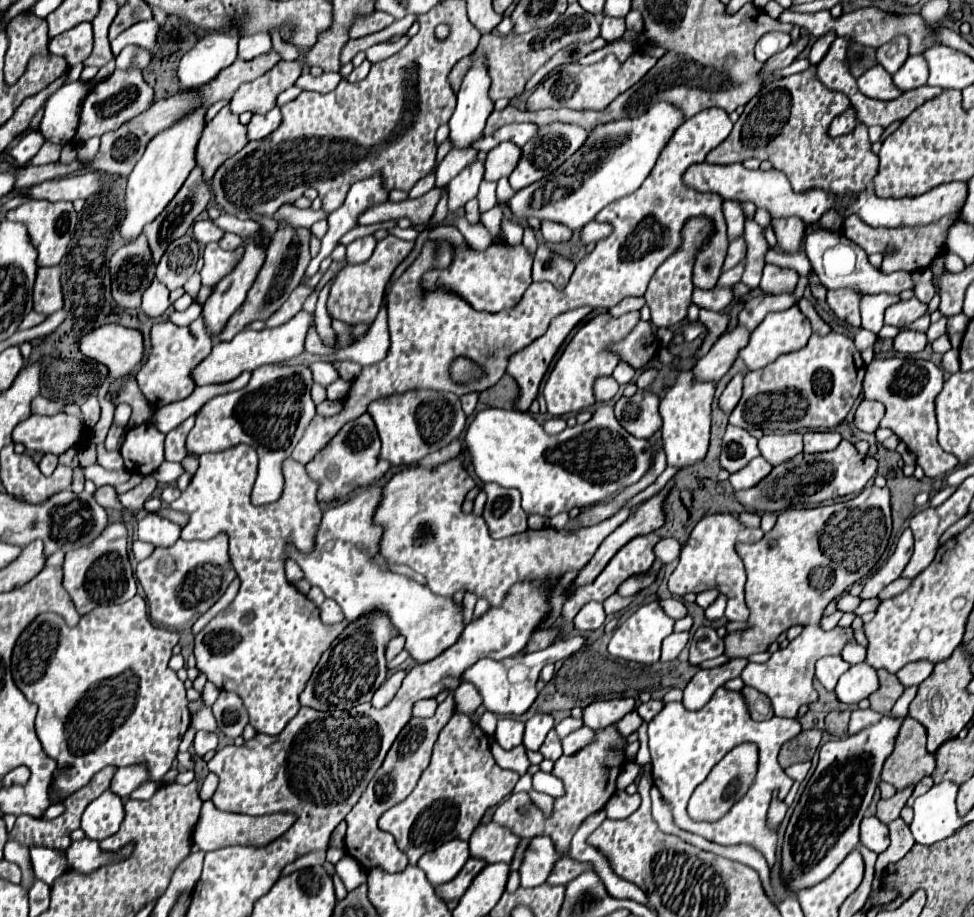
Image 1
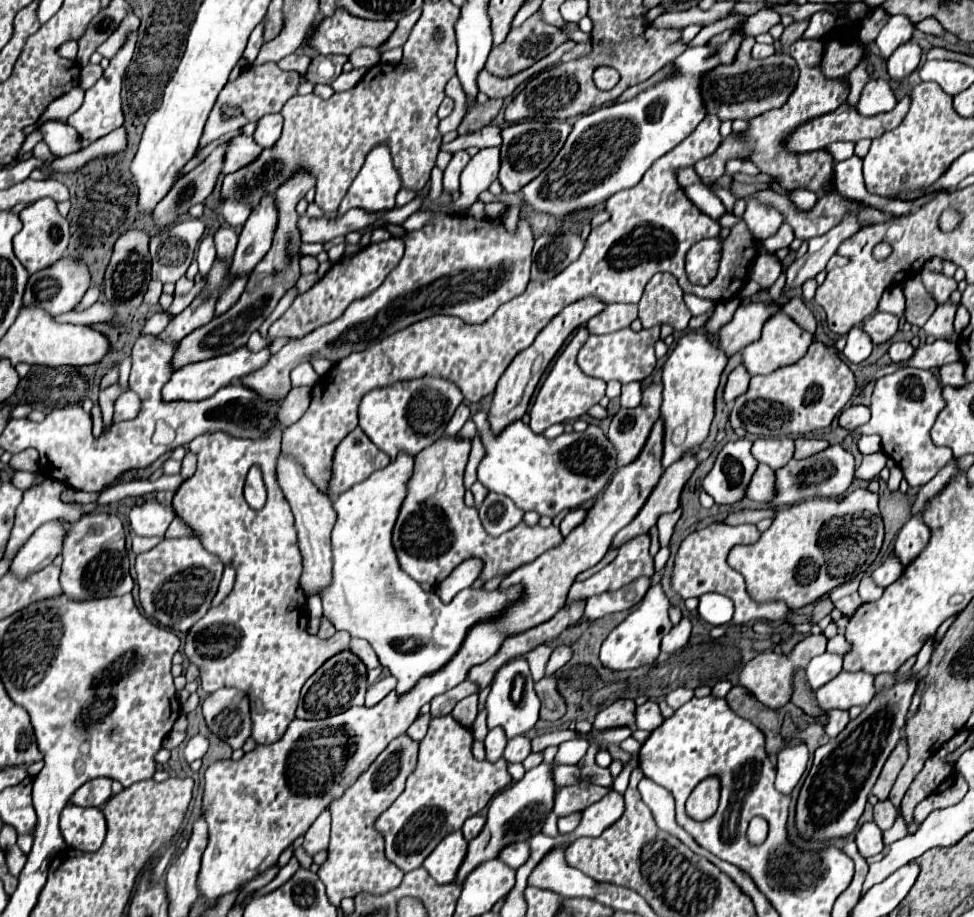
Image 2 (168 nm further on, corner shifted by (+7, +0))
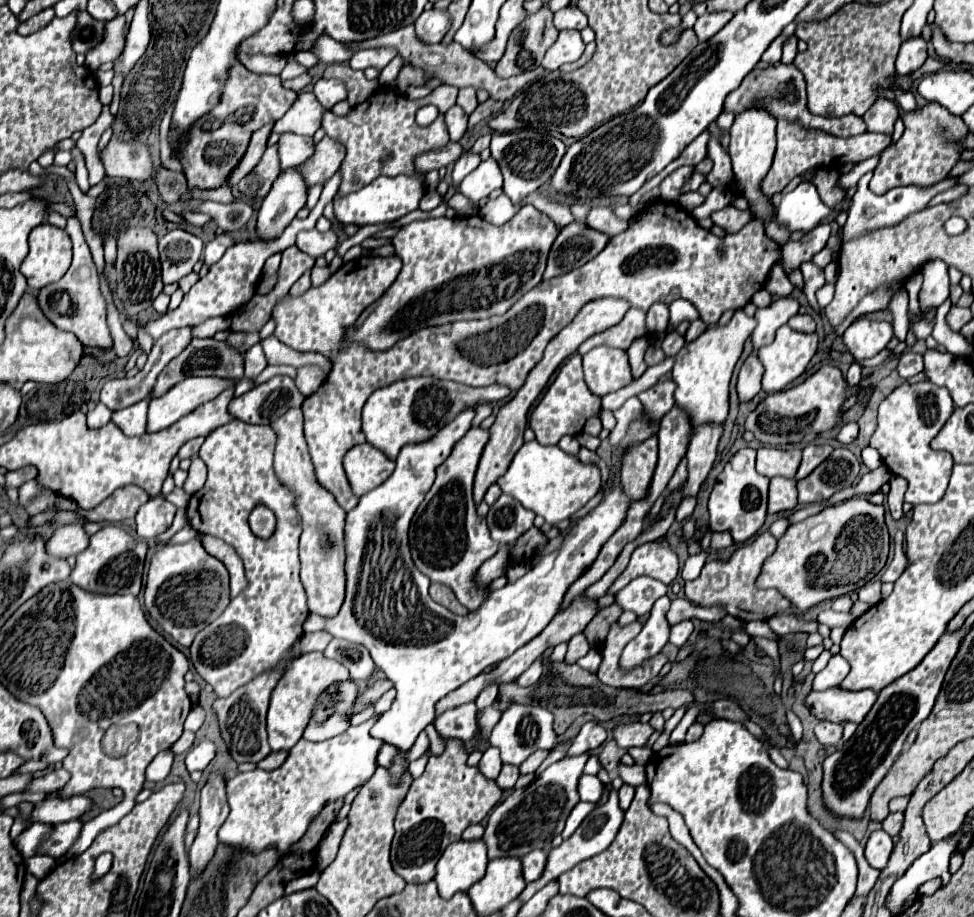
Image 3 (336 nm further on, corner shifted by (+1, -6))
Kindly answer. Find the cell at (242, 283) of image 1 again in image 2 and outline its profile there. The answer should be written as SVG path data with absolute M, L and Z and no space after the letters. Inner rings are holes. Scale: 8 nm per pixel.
M275 196L263 198L263 202L259 202L259 206L251 212L249 220L243 226L243 232L239 234L239 244L231 264L231 274L235 278L251 274L251 270L269 252L277 218L279 212L275 206Z

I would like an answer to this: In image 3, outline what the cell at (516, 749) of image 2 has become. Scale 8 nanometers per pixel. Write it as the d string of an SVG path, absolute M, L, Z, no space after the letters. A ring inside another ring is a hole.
M505 764L499 778L497 778L497 784L503 788L503 790L509 790L515 786L515 780L519 778L519 766L515 764Z

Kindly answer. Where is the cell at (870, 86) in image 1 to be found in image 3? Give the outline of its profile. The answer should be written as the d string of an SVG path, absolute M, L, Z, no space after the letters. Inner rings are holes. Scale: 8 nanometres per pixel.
M877 98L875 104L865 112L863 120L865 120L869 132L893 134L893 124L895 124L897 116L899 116L899 110L891 100Z

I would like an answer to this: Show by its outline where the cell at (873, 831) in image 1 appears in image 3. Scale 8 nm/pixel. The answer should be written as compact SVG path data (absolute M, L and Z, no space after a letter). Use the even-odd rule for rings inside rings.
M875 830L869 840L867 840L867 846L865 846L865 858L867 862L877 868L877 870L883 870L889 862L889 856L893 852L893 840L887 832L883 830Z

